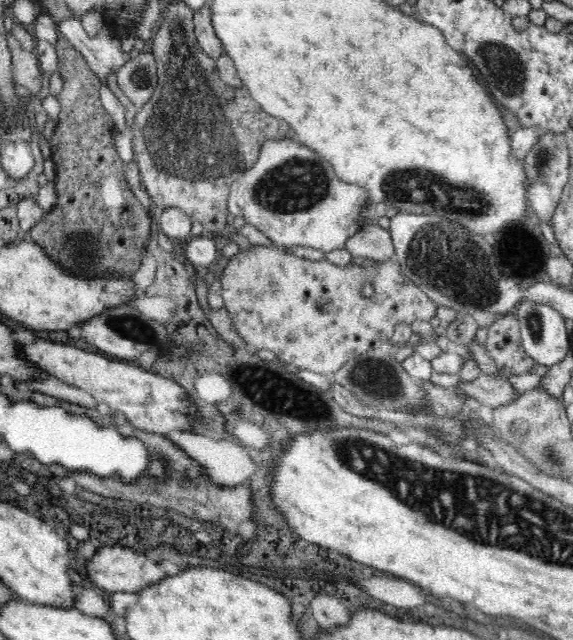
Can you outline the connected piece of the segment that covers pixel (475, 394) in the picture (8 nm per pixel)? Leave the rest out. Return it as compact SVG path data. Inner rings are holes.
M481 373L470 383L464 383L461 379L455 388L455 392L460 390L468 398L472 398L481 405L487 405L493 409L507 406L519 398L512 384L506 377L485 375Z

